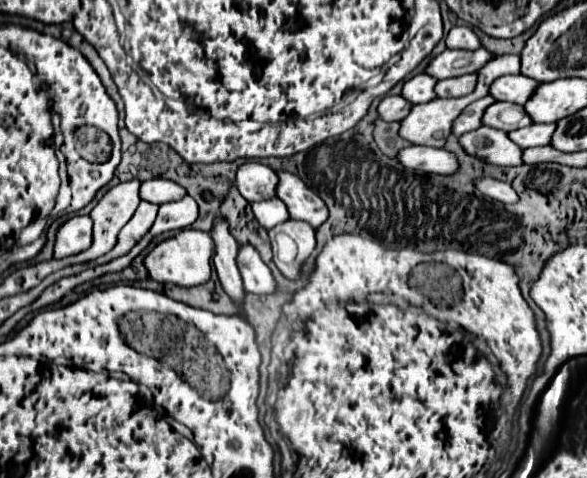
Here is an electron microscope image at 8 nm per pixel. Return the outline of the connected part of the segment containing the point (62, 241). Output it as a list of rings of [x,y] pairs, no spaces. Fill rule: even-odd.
[[[73,216],[67,220],[59,232],[55,242],[55,258],[67,258],[87,250],[93,244],[93,220],[89,216]]]

